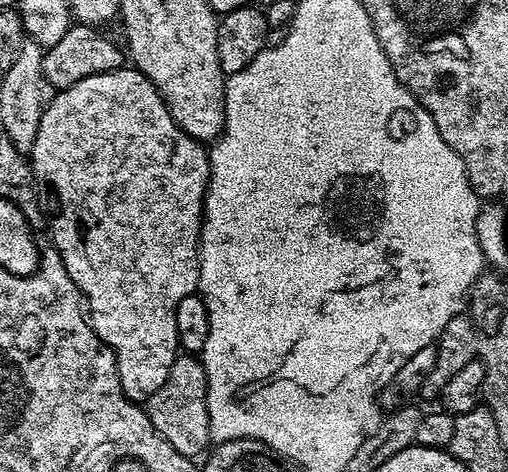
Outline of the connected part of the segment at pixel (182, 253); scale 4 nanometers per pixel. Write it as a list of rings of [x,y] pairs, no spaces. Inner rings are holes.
[[[123,67],[111,73],[92,75],[88,79],[80,79],[72,87],[55,92],[40,119],[36,141],[28,154],[28,160],[39,182],[54,188],[58,196],[58,214],[48,222],[50,238],[54,240],[56,251],[76,287],[82,292],[88,306],[88,320],[95,335],[114,351],[118,364],[118,374],[122,384],[122,392],[135,403],[149,401],[151,395],[164,387],[164,379],[168,379],[168,371],[175,357],[179,356],[178,336],[176,335],[176,307],[180,299],[192,295],[198,289],[198,243],[202,232],[202,215],[206,200],[206,185],[210,181],[210,159],[208,149],[201,141],[194,141],[177,125],[156,91],[156,87],[143,73],[133,67]]]

